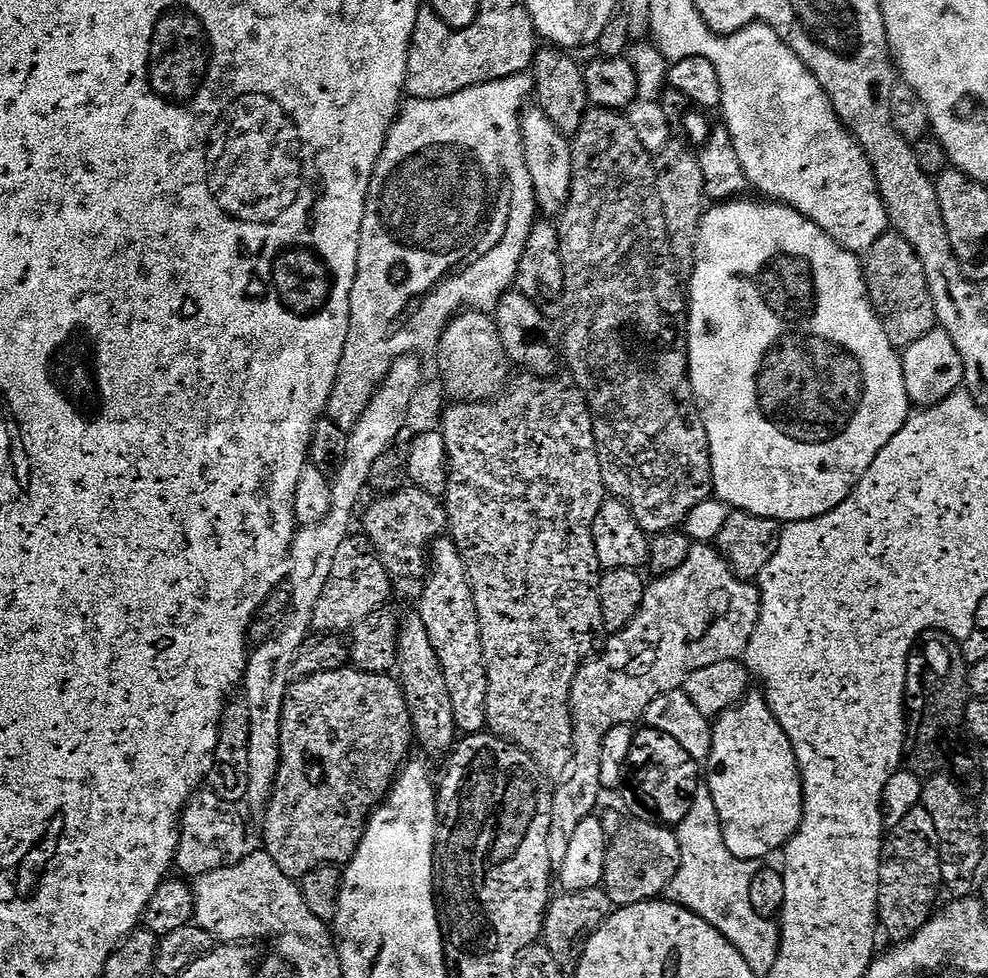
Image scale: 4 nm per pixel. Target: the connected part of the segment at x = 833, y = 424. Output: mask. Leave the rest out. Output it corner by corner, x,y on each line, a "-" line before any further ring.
733,198
727,202
713,203
706,213
704,213
704,231
700,231
700,239
695,245
696,265
693,266
693,276
689,286
689,380
692,382
693,394
696,396
696,404
700,408
701,418
704,419
706,434
708,435
710,458
712,459
712,491
715,499
721,500
722,503
727,504
730,509
737,512
749,512
755,516
761,516
762,518
770,518
771,520
779,520
793,524
799,520
818,518
822,514
834,510
834,506
841,504
841,502
855,490
858,486
858,482
866,474
866,470
870,470
870,462
874,462
874,458
878,458
882,446
886,446
886,442
890,442
890,438
894,438
894,434
898,434
898,430
902,430
902,426
908,421
910,415
910,401
906,394
904,362
901,353
890,342
890,338
884,329
884,323
880,321
872,305
868,303
868,288
864,284
864,270
861,257
855,252
848,252
842,245
837,244
834,237
827,236
826,233
824,233
823,227
821,227
815,219
804,216
800,212
795,212
794,209
788,207
787,204
781,204
779,202
760,202
764,204
755,204
752,200
744,199
748,198

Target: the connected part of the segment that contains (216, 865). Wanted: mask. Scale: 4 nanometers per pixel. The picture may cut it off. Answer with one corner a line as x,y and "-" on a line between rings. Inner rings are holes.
197,791
180,817
180,841
175,867
181,868
185,872
183,875
188,878
199,878
214,870
234,866
242,862
250,851
248,828
244,825
243,818
235,812
237,809
215,791
204,791

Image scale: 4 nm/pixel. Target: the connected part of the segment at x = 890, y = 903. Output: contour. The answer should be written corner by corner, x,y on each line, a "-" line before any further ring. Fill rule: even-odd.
917,806
910,810
902,822
889,827
884,837
884,854
880,857
880,889
878,890
878,924
892,942
908,940
927,920
932,919
937,907
936,895
941,894
943,880
942,866
940,865
940,844
938,830
934,826
934,815
927,812
924,806

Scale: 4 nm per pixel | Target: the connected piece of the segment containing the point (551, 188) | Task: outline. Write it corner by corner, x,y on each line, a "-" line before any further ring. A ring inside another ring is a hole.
538,106
525,107
521,112
520,133
526,170
530,170
530,182
534,186
539,211
548,218
559,217
570,198
572,185
572,146
569,137
560,132
558,126
554,126
554,122
550,122
550,118
546,118

